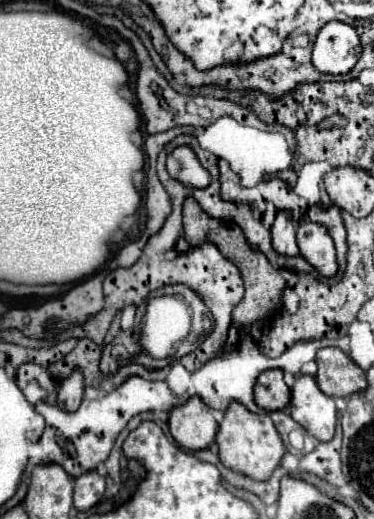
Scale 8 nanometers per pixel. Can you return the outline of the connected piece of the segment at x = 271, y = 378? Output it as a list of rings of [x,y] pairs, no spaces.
[[[281,369],[261,373],[255,385],[255,403],[265,411],[281,411],[291,401],[291,389],[283,381]]]

